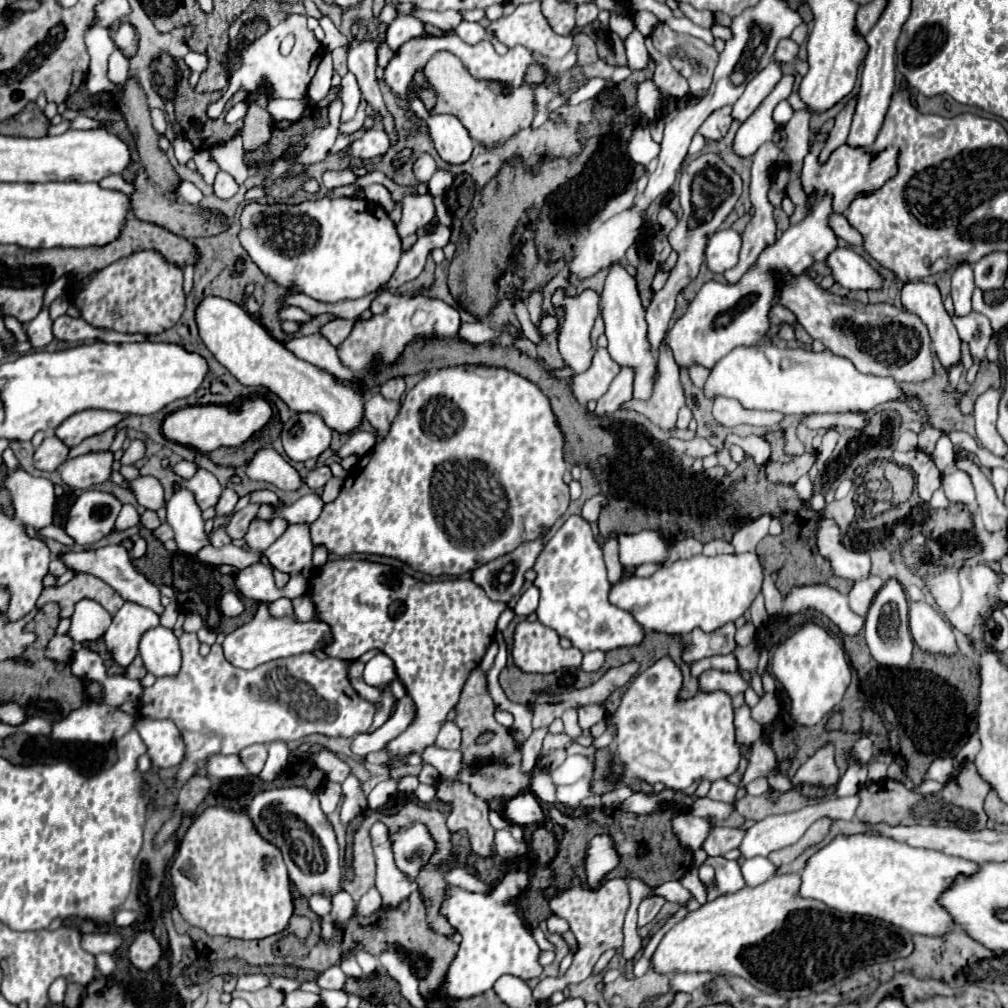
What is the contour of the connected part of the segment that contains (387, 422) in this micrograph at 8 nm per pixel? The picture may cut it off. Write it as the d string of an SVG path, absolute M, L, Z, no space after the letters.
M379 392L371 394L365 402L365 418L379 432L379 440L383 440L401 410L401 402L387 400Z

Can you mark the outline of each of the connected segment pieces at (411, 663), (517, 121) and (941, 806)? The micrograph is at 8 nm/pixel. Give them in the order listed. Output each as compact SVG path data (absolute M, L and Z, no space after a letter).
M339 558L329 560L325 566L317 568L309 578L307 596L315 608L315 620L321 620L331 630L331 642L323 646L323 652L329 658L339 658L353 662L369 650L379 650L387 654L397 670L397 678L405 684L407 694L415 702L415 718L397 738L389 740L385 750L391 758L403 758L415 752L421 752L425 746L435 744L435 738L441 726L447 720L449 710L459 702L461 690L471 674L477 668L495 638L497 620L507 610L507 604L493 602L487 594L473 584L471 580L441 580L441 582L421 582L413 576L403 580L403 572L387 564L375 564L367 560Z
M451 52L433 54L425 64L425 76L437 94L437 104L435 104L437 114L457 116L459 122L467 128L469 136L485 148L503 146L519 130L531 126L535 106L533 106L531 88L527 86L515 88L515 92L503 92L499 84L487 84L481 80L477 82L461 64L461 60Z
M967 764L965 770L957 774L947 786L929 796L921 796L905 788L901 782L885 780L877 782L877 786L865 786L859 790L859 808L855 812L855 818L865 824L889 824L889 826L957 826L963 830L983 830L987 822L987 814L983 812L983 800L989 792L989 784L979 776L975 764Z

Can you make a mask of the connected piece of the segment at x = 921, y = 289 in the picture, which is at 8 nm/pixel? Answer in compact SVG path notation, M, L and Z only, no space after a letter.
M907 282L901 288L901 302L907 312L917 314L927 324L941 364L951 368L961 356L961 338L943 306L943 296L937 284Z

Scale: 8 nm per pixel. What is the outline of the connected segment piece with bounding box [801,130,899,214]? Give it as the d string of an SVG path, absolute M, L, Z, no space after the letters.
M813 132L813 142L809 144L809 152L801 166L801 186L807 196L815 194L815 200L819 202L823 196L831 198L831 206L835 214L845 214L845 210L851 206L851 202L863 194L871 196L877 192L887 180L891 180L897 174L899 168L899 152L895 148L885 148L877 154L873 154L871 146L849 146L843 144L837 150L831 152L831 156L821 162L819 152L825 148L829 134L827 132Z

